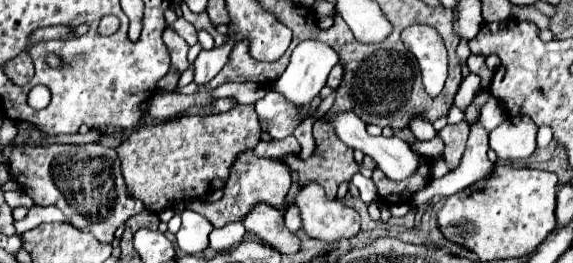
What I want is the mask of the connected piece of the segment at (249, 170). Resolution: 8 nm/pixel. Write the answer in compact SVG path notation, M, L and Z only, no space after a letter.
M248 149L244 151L244 155L240 155L236 165L232 167L232 175L224 185L224 197L220 201L203 203L199 199L190 199L185 201L185 204L188 209L204 215L214 227L224 227L228 223L242 221L258 203L266 203L276 209L286 209L286 195L290 191L290 185L292 185L290 169L282 161L260 159L254 155L252 149Z

